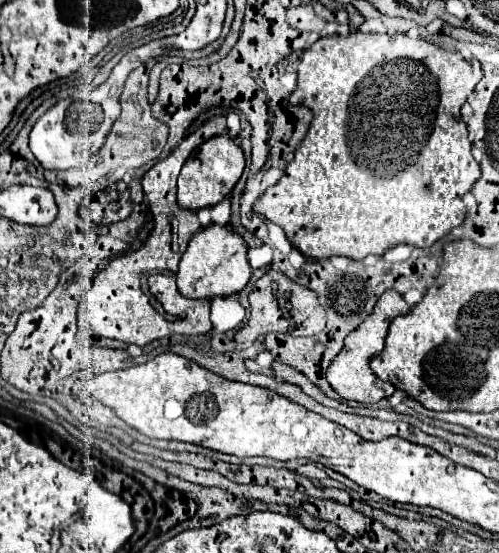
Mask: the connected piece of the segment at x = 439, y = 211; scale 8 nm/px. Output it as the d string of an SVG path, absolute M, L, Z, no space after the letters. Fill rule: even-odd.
M351 33L351 35L331 35L327 39L319 39L313 43L301 57L297 65L297 89L291 93L289 101L293 105L305 105L313 111L311 127L301 141L299 149L295 151L295 159L287 165L285 175L273 187L269 187L259 205L253 205L253 211L263 219L279 225L287 239L307 257L307 259L329 259L335 255L343 255L355 261L365 259L367 255L383 255L387 249L395 245L413 245L413 247L431 247L435 241L445 237L453 227L461 225L465 219L465 203L463 195L471 189L471 185L481 177L479 165L471 155L471 141L467 139L467 127L461 121L461 107L467 101L467 95L475 89L481 81L481 67L477 59L465 59L457 51L437 49L433 43L425 39L411 39L407 35L365 35L365 33ZM411 151L417 151L417 157L411 161Z

